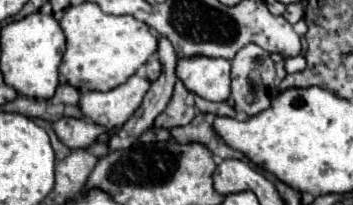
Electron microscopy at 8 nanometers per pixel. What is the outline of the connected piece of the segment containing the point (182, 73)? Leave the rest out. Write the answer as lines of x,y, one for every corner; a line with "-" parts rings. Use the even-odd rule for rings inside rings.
224,58
178,60
176,76
204,100
224,102
230,96
230,62

